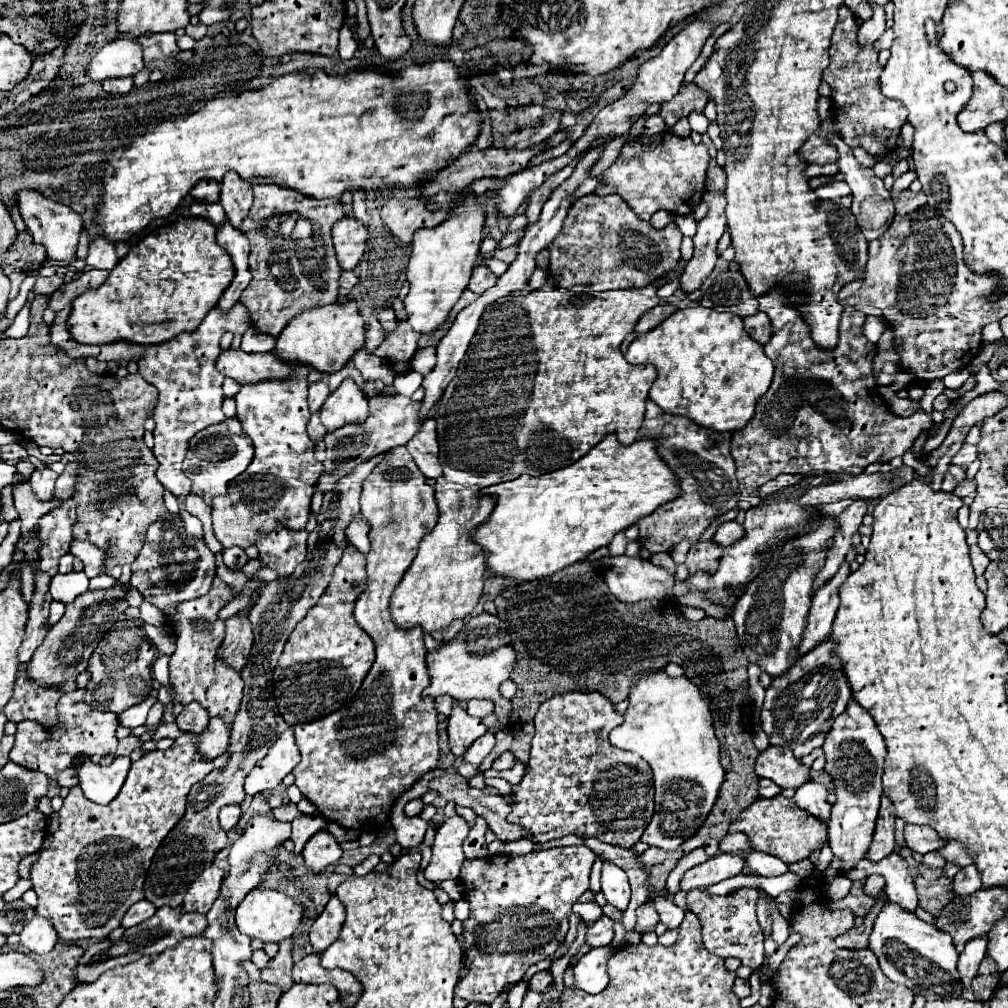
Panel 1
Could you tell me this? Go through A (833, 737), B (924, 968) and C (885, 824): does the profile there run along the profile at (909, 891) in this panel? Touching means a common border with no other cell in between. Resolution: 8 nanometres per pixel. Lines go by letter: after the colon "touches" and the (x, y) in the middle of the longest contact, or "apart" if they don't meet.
A: touches (853, 865)
B: touches (900, 907)
C: touches (880, 859)

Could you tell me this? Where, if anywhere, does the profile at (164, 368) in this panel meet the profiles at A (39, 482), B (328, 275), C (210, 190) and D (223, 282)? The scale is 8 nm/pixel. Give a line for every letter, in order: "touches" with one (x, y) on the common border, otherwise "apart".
A: apart
B: touches (247, 311)
C: apart
D: touches (184, 332)

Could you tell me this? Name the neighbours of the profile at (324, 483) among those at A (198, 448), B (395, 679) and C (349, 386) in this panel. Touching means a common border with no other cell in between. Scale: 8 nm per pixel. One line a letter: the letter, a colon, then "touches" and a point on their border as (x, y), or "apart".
A: apart
B: touches (395, 446)
C: touches (354, 422)

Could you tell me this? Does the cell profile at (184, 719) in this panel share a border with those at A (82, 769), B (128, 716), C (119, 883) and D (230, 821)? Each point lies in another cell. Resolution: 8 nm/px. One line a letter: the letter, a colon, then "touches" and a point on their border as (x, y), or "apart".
A: apart
B: apart
C: touches (190, 732)
D: apart

